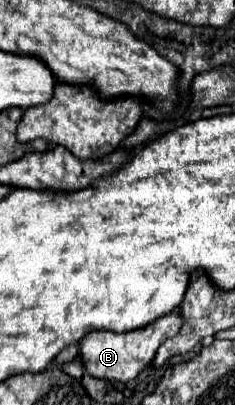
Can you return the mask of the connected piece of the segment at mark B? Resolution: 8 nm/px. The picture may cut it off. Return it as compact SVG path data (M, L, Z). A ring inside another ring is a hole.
M173 310L155 322L151 322L145 328L137 328L125 334L109 332L109 330L93 330L81 340L81 358L95 378L105 378L111 382L131 382L137 378L137 374L151 364L157 348L163 344L163 340L175 336L183 326L183 318L179 310Z

